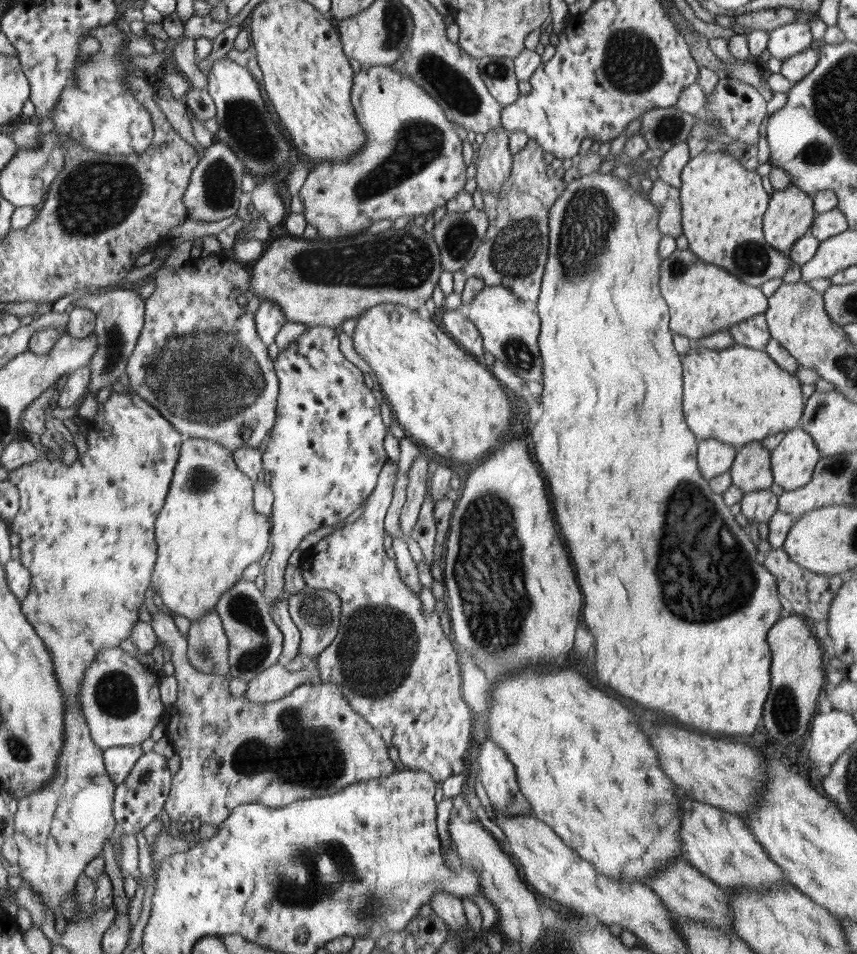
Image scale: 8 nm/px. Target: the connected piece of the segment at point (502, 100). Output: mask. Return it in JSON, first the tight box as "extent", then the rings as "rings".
{"extent":[479,56,520,105],"rings":[[[489,56],[479,59],[479,73],[490,94],[502,105],[512,104],[520,95],[513,59]]]}

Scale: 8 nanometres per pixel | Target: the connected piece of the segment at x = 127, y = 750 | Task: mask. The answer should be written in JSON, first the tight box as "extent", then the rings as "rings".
{"extent":[104,746,142,784],"rings":[[[114,746],[104,752],[105,767],[114,784],[124,783],[142,755],[140,746]]]}

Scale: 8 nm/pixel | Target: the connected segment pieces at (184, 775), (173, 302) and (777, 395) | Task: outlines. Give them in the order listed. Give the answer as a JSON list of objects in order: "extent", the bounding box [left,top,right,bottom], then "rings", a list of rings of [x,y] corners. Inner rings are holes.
[{"extent":[151,610,397,826],"rings":[[[161,610],[152,615],[151,625],[159,642],[171,652],[178,683],[177,698],[166,730],[174,753],[181,758],[180,770],[172,777],[162,813],[168,813],[170,823],[176,822],[181,826],[198,816],[202,823],[218,826],[237,806],[258,803],[277,809],[294,801],[336,794],[357,781],[397,772],[379,730],[352,710],[338,685],[322,682],[302,684],[278,701],[252,703],[245,695],[237,696],[229,691],[230,679],[227,676],[204,674],[191,666],[187,657],[187,638],[178,631],[168,612]]]},{"extent":[126,254,279,451],"rings":[[[224,254],[214,255],[205,259],[202,256],[199,258],[190,257],[181,267],[173,270],[166,268],[165,264],[163,264],[149,279],[152,279],[153,282],[156,281],[155,290],[150,298],[144,300],[146,305],[145,328],[141,330],[141,336],[129,357],[128,368],[126,369],[133,392],[136,392],[146,402],[161,411],[161,414],[173,423],[183,438],[211,439],[222,443],[222,446],[228,447],[231,451],[242,447],[258,448],[275,423],[279,380],[276,376],[273,362],[269,357],[267,346],[262,344],[261,338],[257,333],[255,316],[252,313],[246,313],[244,307],[238,304],[238,297],[242,294],[248,294],[250,289],[250,276],[246,272],[245,266],[236,261],[230,261]],[[243,426],[247,426],[251,432],[248,439],[245,439],[241,433]]]},{"extent":[681,344,804,446],"rings":[[[734,344],[726,349],[705,349],[698,347],[691,348],[686,356],[681,355],[681,364],[683,372],[683,412],[689,429],[694,433],[698,441],[714,439],[733,446],[745,445],[747,442],[762,441],[767,436],[792,430],[801,420],[804,412],[804,398],[802,397],[801,383],[795,374],[790,374],[782,370],[780,366],[769,358],[768,353],[764,350],[754,350],[753,348]]]}]

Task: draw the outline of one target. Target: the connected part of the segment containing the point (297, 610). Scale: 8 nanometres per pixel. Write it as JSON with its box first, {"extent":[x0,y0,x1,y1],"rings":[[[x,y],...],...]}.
{"extent":[289,585,340,659],"rings":[[[307,585],[302,592],[289,595],[290,616],[301,634],[299,655],[303,659],[316,658],[334,640],[340,626],[340,605],[340,597],[335,592]]]}

